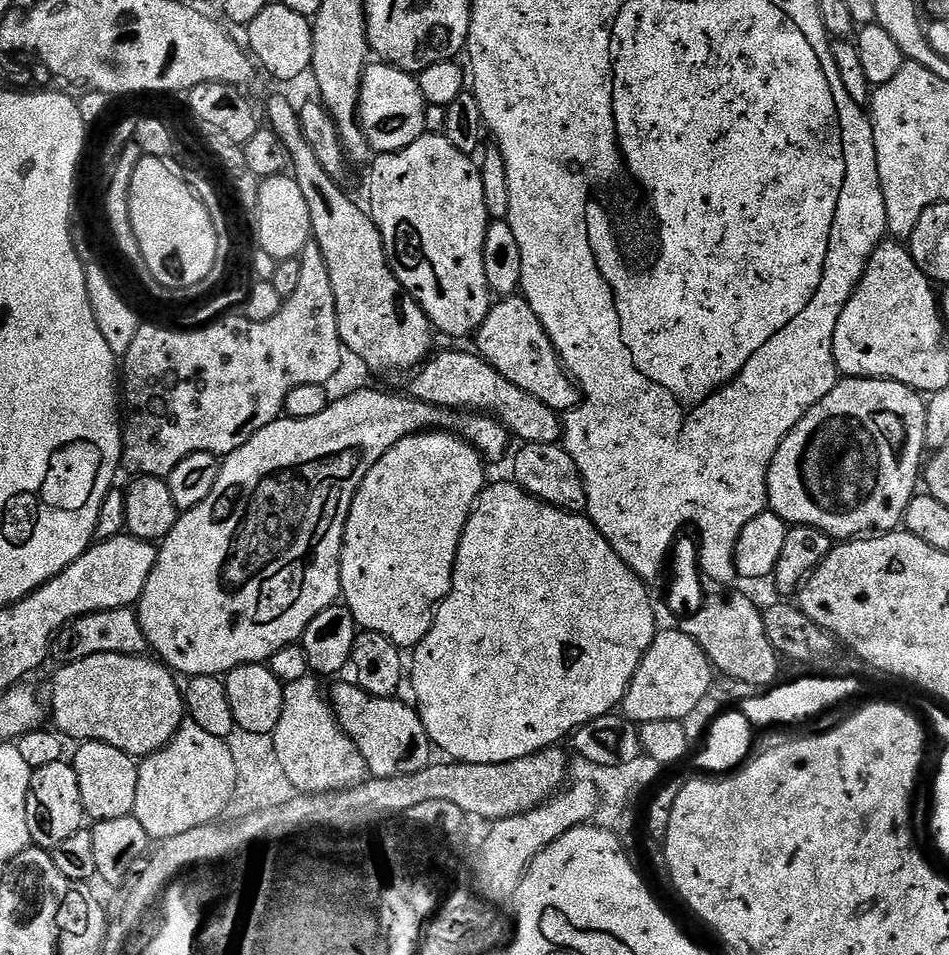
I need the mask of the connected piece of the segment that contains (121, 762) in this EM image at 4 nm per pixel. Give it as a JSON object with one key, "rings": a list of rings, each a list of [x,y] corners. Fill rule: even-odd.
{"rings":[[[85,740],[77,748],[80,749],[76,757],[71,757],[70,763],[78,774],[78,790],[82,790],[85,817],[95,822],[133,815],[140,768],[137,757],[118,750],[118,746],[97,740]]]}

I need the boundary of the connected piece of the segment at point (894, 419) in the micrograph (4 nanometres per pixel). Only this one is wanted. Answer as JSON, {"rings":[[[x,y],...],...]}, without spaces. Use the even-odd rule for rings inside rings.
{"rings":[[[841,379],[834,386],[834,390],[830,390],[830,394],[826,394],[826,398],[822,398],[822,402],[815,404],[802,418],[802,422],[798,422],[798,426],[794,426],[794,430],[790,430],[790,434],[786,434],[782,446],[778,446],[778,454],[774,454],[768,471],[768,508],[774,514],[778,514],[778,518],[782,518],[788,525],[814,526],[836,542],[860,538],[868,533],[895,532],[903,525],[906,506],[910,506],[913,496],[917,495],[918,485],[922,480],[922,465],[926,460],[925,438],[926,400],[921,393],[915,392],[914,389],[902,382],[893,380]]]}

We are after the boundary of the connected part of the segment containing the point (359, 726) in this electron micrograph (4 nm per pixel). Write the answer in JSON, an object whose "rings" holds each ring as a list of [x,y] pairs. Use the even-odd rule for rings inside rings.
{"rings":[[[351,681],[338,683],[332,692],[330,690],[330,698],[340,728],[355,743],[372,778],[390,779],[410,775],[431,763],[432,743],[429,735],[426,734],[425,724],[422,722],[419,712],[411,703],[406,704],[400,701],[400,698],[395,697],[378,698],[376,695],[370,695],[362,690]]]}

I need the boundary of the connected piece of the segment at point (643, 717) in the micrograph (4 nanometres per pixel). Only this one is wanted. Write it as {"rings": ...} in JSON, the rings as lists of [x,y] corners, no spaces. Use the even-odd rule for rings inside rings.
{"rings":[[[682,630],[657,631],[650,650],[642,658],[632,684],[624,695],[623,715],[637,725],[658,722],[659,719],[687,721],[687,716],[696,712],[698,702],[702,702],[702,698],[713,691],[712,676],[712,664],[692,636]]]}

